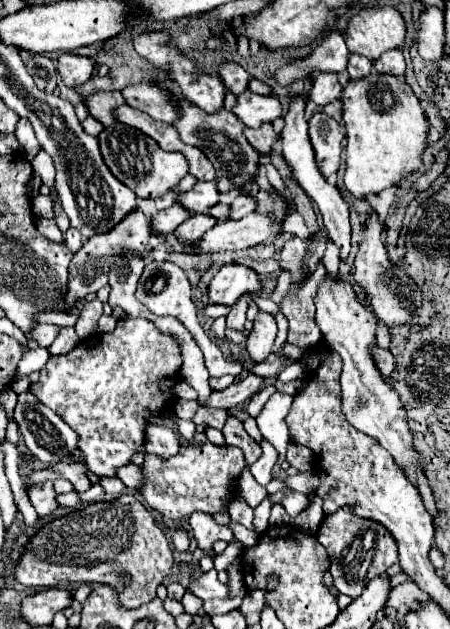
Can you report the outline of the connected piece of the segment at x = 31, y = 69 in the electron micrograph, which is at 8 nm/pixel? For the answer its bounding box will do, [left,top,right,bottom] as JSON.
[28,55,56,93]

